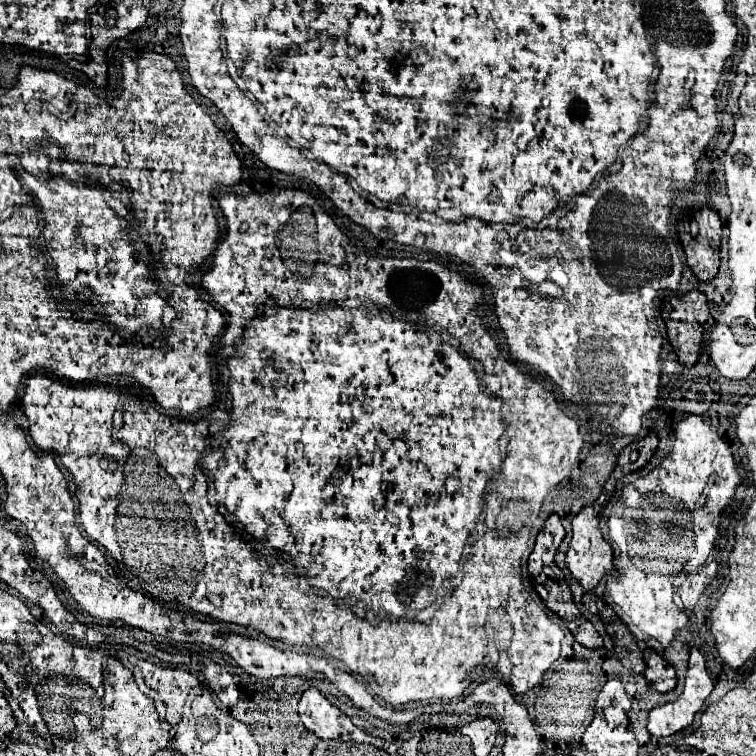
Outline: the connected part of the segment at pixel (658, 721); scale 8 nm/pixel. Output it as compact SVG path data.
M698 648L690 650L690 662L684 678L684 692L678 700L656 706L648 714L648 732L652 736L670 736L692 724L694 714L702 708L704 700L712 692L714 682L708 676L706 664Z

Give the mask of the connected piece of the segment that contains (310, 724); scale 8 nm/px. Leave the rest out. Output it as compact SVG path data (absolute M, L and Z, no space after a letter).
M308 688L298 704L298 714L304 726L320 738L342 738L356 743L375 744L382 747L385 742L378 736L368 734L366 730L352 724L352 720L342 714L318 688Z

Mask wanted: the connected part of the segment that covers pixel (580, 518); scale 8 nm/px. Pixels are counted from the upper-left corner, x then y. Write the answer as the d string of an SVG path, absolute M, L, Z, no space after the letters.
M592 506L582 508L574 516L574 520L572 520L572 540L570 540L570 546L566 550L564 562L566 562L566 566L570 570L570 574L574 576L574 580L578 580L584 590L592 590L606 572L616 574L616 568L612 564L612 548L600 534L598 512Z

